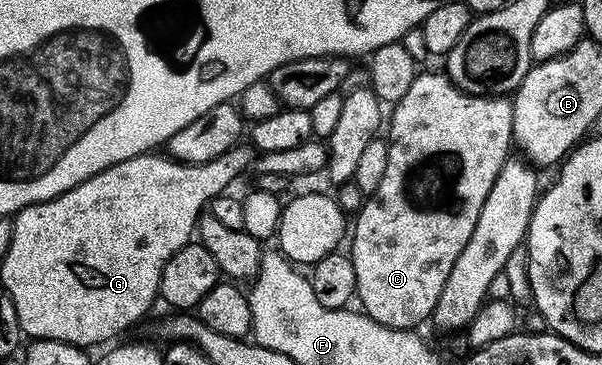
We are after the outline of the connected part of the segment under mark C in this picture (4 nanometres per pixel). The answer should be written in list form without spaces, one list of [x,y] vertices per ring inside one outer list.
[[[445,72],[440,74],[418,73],[415,84],[392,107],[393,119],[387,122],[387,141],[389,151],[387,152],[387,169],[383,176],[383,181],[379,183],[379,188],[375,188],[373,194],[364,199],[364,205],[355,214],[357,223],[352,223],[351,238],[353,234],[353,250],[351,257],[355,268],[355,280],[357,281],[356,301],[361,301],[360,309],[371,320],[383,324],[387,328],[396,330],[413,330],[420,322],[428,323],[433,317],[433,309],[436,308],[436,301],[439,294],[443,291],[443,286],[447,281],[447,276],[451,273],[451,268],[455,265],[455,260],[466,247],[471,239],[471,234],[475,229],[476,220],[479,219],[479,212],[482,211],[483,202],[487,194],[491,191],[491,186],[499,176],[500,169],[506,158],[510,157],[511,147],[513,146],[513,104],[508,97],[488,97],[484,94],[468,94],[460,90]]]

